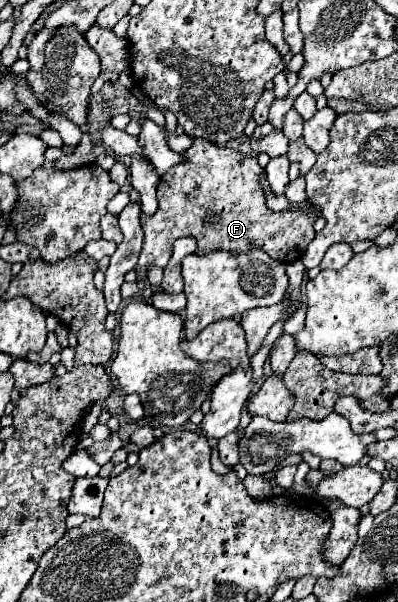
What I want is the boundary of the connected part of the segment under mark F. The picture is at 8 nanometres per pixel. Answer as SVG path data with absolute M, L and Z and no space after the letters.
M194 139L194 143L182 151L184 159L174 165L172 169L168 169L156 187L158 193L158 211L154 215L140 215L142 219L142 229L146 233L146 241L140 253L140 261L138 261L138 281L142 281L148 273L148 269L154 267L164 267L170 261L172 255L172 243L180 237L196 237L198 241L198 255L206 255L210 251L222 249L222 251L234 251L234 253L242 253L248 249L262 249L264 253L268 253L272 259L280 261L280 263L288 263L288 261L296 261L302 257L302 253L306 251L308 243L314 239L314 229L312 223L314 219L300 213L300 211L272 211L266 205L266 191L262 187L262 175L264 169L258 165L256 157L250 155L242 155L234 149L228 147L218 147L210 141L204 139Z

